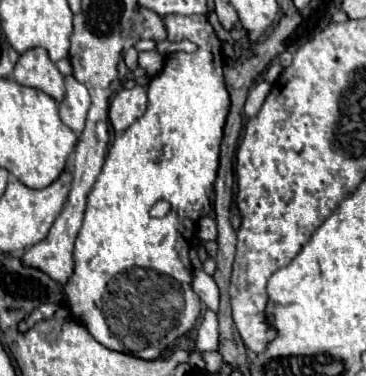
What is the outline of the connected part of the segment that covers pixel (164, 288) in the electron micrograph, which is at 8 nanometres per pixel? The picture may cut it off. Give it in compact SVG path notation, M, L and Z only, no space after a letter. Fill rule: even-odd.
M165 16L169 42L191 40L199 46L197 52L171 52L165 58L161 74L149 82L149 104L145 114L135 120L110 145L103 170L87 196L83 226L75 240L75 272L63 286L67 306L79 318L97 342L103 346L127 352L143 360L157 358L165 348L189 332L201 312L201 300L191 288L193 266L189 261L189 242L195 236L195 226L201 216L211 212L211 194L219 168L219 146L223 126L229 114L229 92L223 78L223 44L205 16ZM167 200L171 212L165 218L151 218L149 210L155 202Z

